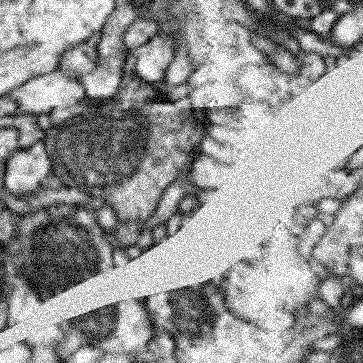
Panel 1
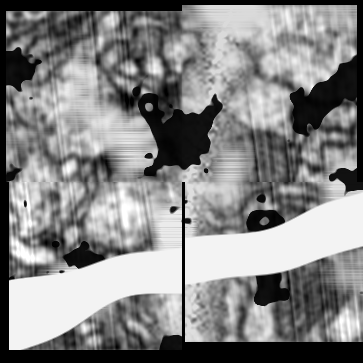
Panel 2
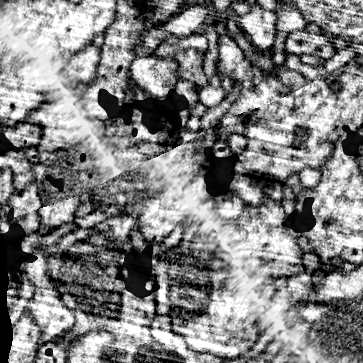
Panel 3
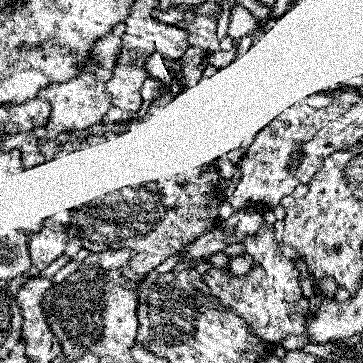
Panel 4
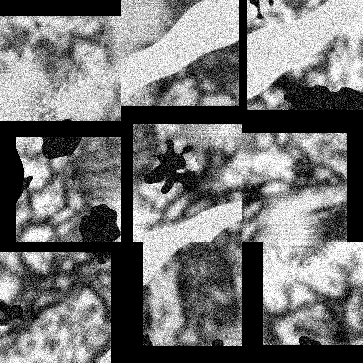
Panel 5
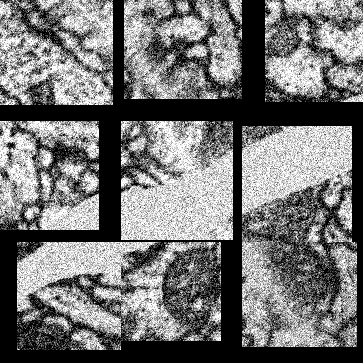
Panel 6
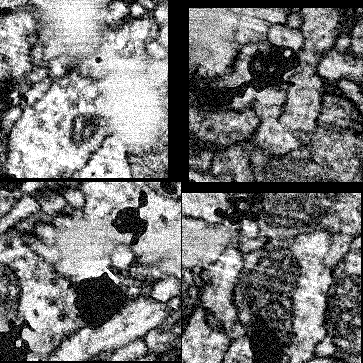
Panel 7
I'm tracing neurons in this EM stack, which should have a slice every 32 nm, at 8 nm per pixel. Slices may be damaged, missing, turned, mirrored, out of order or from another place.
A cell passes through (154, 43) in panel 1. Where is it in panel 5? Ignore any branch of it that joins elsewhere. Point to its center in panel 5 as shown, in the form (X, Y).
(331, 281)

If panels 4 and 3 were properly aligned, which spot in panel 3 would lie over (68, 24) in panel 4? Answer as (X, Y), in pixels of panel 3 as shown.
(46, 34)

